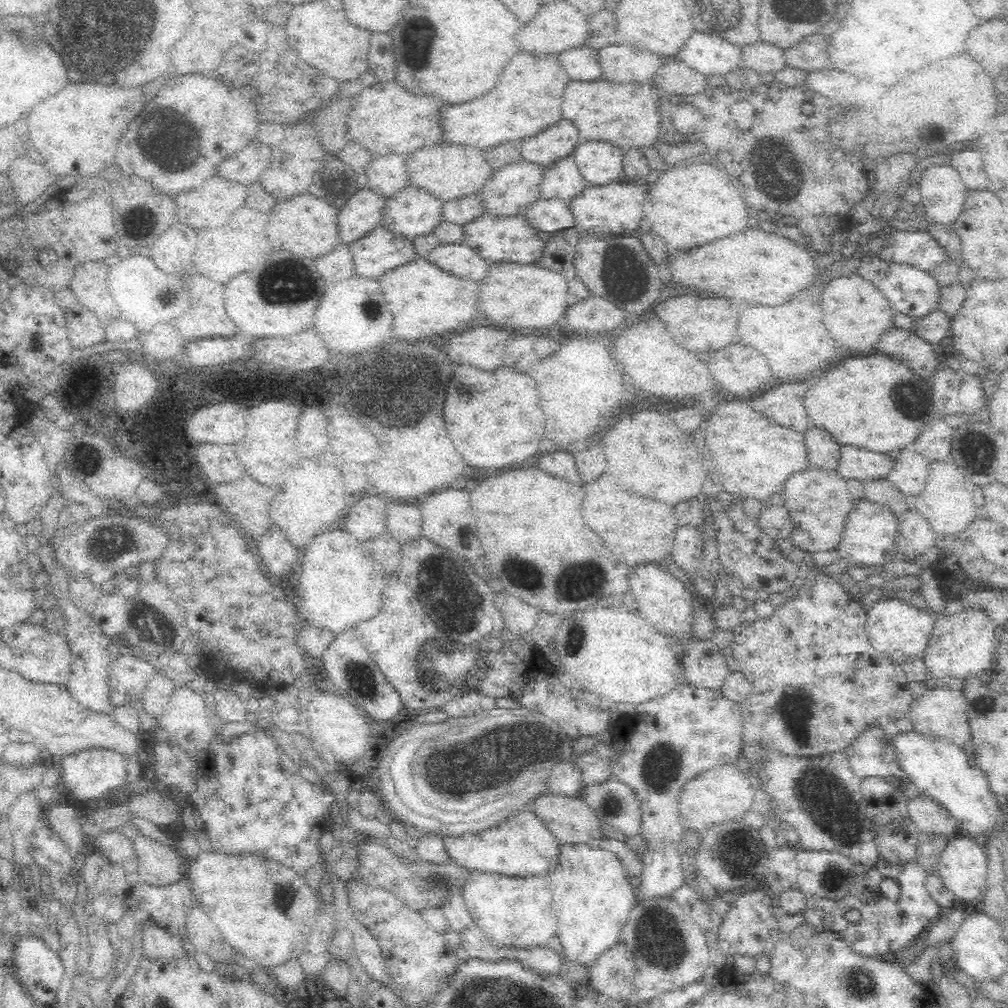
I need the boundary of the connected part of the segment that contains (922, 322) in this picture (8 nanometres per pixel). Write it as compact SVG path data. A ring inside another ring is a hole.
M938 308L915 321L914 332L924 340L940 347L947 347L951 339L951 322L953 317Z

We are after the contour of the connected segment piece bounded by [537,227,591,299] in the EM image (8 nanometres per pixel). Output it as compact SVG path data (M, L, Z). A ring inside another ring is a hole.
M576 227L558 230L546 237L547 245L542 257L539 258L538 266L552 268L566 276L568 286L574 298L588 298L590 289L578 276L575 267L575 252L579 243L579 230Z

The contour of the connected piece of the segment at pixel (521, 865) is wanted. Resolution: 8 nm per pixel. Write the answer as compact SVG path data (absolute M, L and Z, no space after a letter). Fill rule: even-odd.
M524 810L516 816L510 816L500 826L482 830L476 834L446 838L446 850L452 860L470 868L484 872L500 872L500 874L544 874L552 872L560 862L560 844L552 830L534 814L534 810Z

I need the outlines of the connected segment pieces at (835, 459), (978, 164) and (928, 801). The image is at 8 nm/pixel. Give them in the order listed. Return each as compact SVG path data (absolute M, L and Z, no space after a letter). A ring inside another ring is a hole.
M814 428L806 434L806 446L812 466L818 470L834 472L838 470L840 462L840 444L830 438L830 434L824 434L824 430Z
M954 148L944 157L950 162L962 176L962 180L966 182L968 188L988 188L988 178L984 172L984 164L980 158L978 150L962 150L962 148ZM954 154L954 156L950 156Z
M912 792L907 804L912 822L923 833L936 833L951 837L957 834L957 824L949 812L932 796Z

